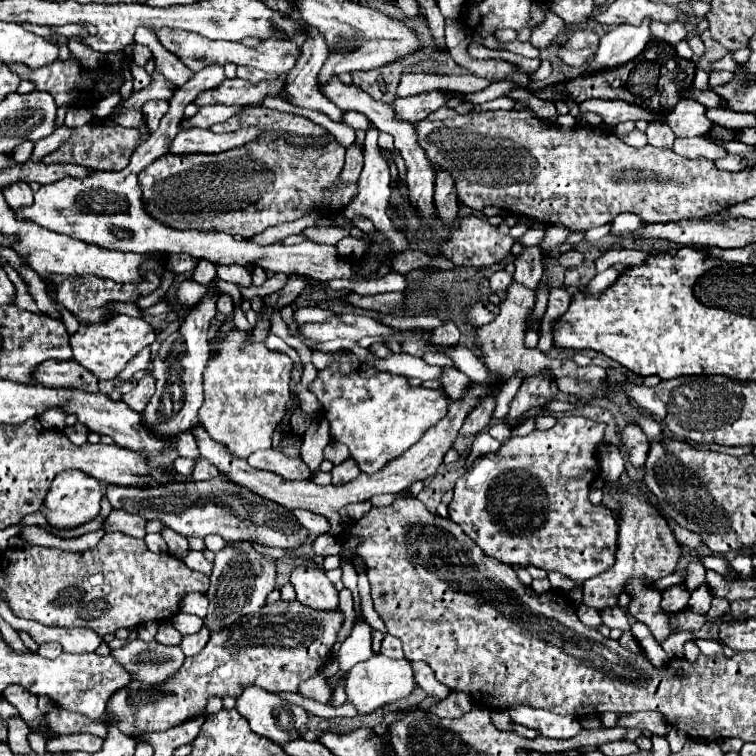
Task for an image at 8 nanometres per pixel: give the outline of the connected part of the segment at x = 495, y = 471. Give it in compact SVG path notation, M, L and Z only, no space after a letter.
M564 416L556 422L554 428L546 430L546 432L540 432L540 430L534 430L532 434L524 436L524 438L510 438L506 442L502 442L500 450L498 452L490 452L482 458L478 458L468 470L464 476L458 478L456 486L454 486L454 500L450 502L450 518L462 526L462 530L492 558L504 562L504 564L510 564L510 566L520 566L520 568L526 568L526 566L536 566L536 568L542 568L542 570L554 570L554 572L560 572L576 582L584 582L592 576L596 576L598 572L604 572L608 570L610 566L614 566L616 562L616 550L618 550L618 520L614 518L614 512L602 504L594 506L590 500L588 500L588 494L590 494L590 486L592 486L592 480L598 476L600 468L598 468L598 460L596 460L596 444L602 442L604 438L604 424L600 422L594 422L594 420L588 420L584 416Z

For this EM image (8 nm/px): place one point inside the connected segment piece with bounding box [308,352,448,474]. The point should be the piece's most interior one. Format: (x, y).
(378, 415)

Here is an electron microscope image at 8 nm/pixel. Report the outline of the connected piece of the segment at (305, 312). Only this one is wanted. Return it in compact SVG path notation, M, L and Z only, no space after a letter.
M318 306L298 308L298 310L294 312L294 320L296 320L298 324L302 324L302 322L324 322L324 320L328 320L330 316L334 316L334 312L322 310L322 308L318 308Z

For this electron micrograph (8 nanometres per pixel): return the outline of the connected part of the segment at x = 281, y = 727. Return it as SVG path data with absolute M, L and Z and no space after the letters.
M246 686L242 690L242 694L236 698L236 710L248 720L250 728L256 734L266 736L266 738L270 738L276 744L288 742L290 738L298 738L300 736L298 730L308 722L308 714L306 714L304 708L300 708L296 704L290 704L288 700L280 698L278 694L268 692L268 690L262 690L258 686Z

